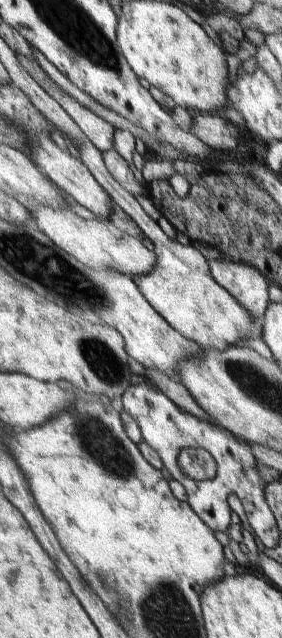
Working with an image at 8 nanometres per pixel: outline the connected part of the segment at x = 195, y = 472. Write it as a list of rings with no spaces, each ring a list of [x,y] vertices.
[[[182,448],[178,454],[180,470],[192,480],[212,480],[216,476],[216,462],[210,452],[202,448]]]

